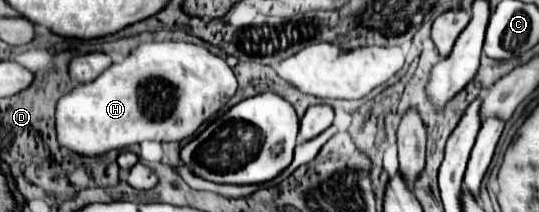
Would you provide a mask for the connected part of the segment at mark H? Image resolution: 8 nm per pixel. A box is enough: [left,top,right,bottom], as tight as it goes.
[57,42,237,156]

